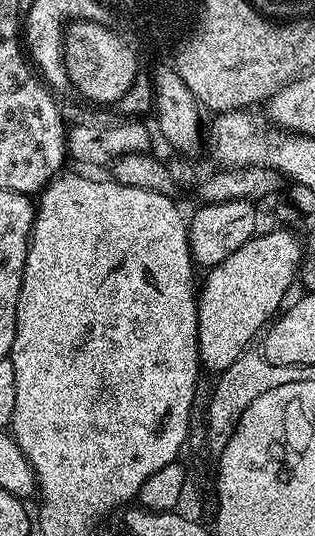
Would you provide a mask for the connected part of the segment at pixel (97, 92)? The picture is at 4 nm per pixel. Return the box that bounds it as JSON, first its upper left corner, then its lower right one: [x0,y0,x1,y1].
[64,21,140,104]

